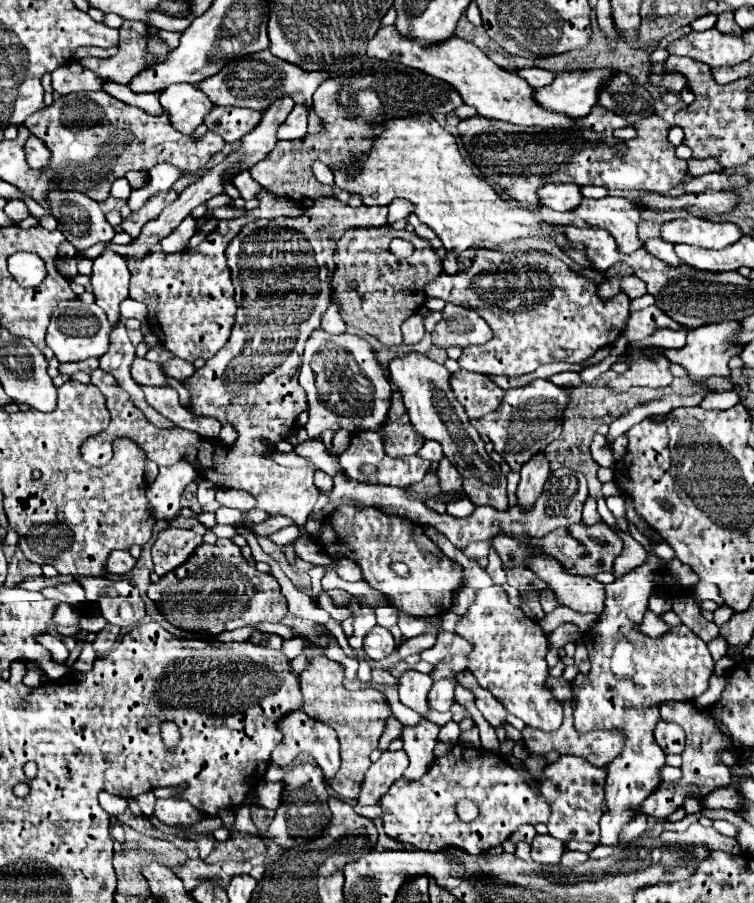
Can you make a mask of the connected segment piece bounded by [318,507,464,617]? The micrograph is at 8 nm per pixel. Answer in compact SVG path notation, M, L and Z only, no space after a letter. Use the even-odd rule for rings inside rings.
M340 507L334 515L324 519L318 543L332 557L344 555L354 559L362 569L364 581L382 591L392 607L402 609L408 615L432 617L448 613L452 609L454 593L464 581L464 567L448 559L440 547L426 537L420 523L396 515L384 515L372 507ZM396 562L408 565L410 577L396 577L390 571L391 565Z

